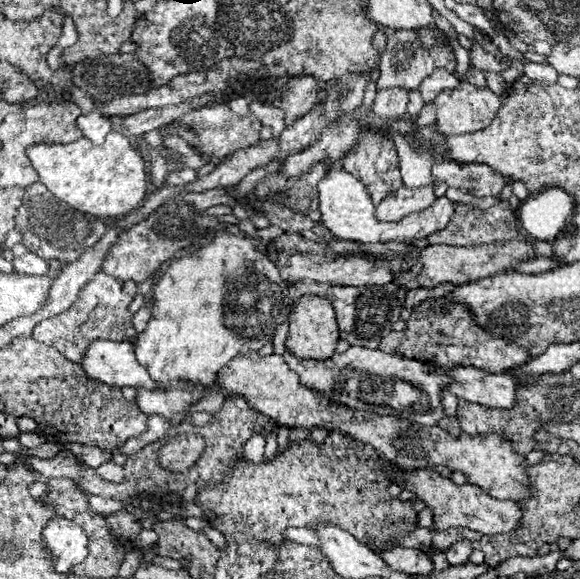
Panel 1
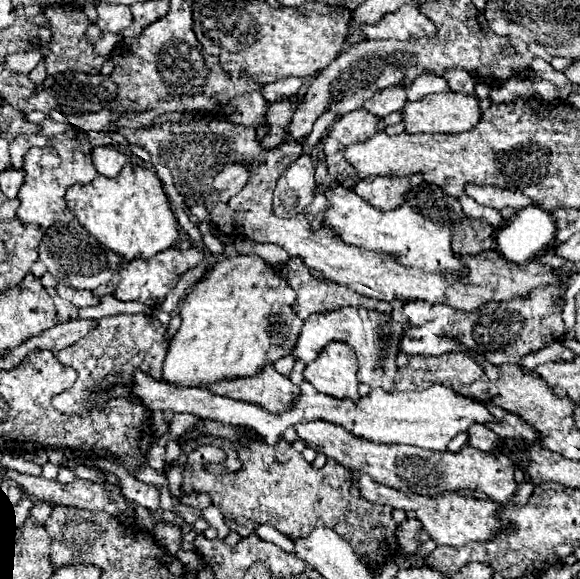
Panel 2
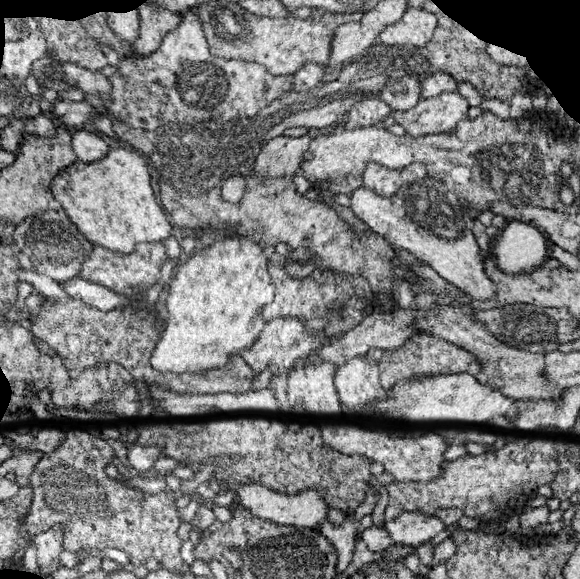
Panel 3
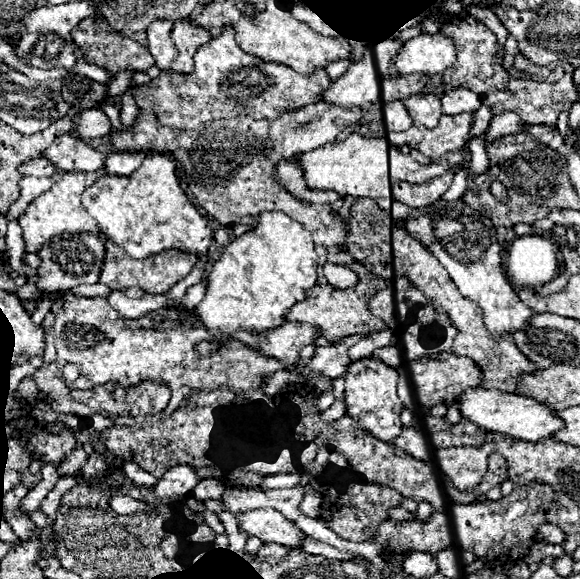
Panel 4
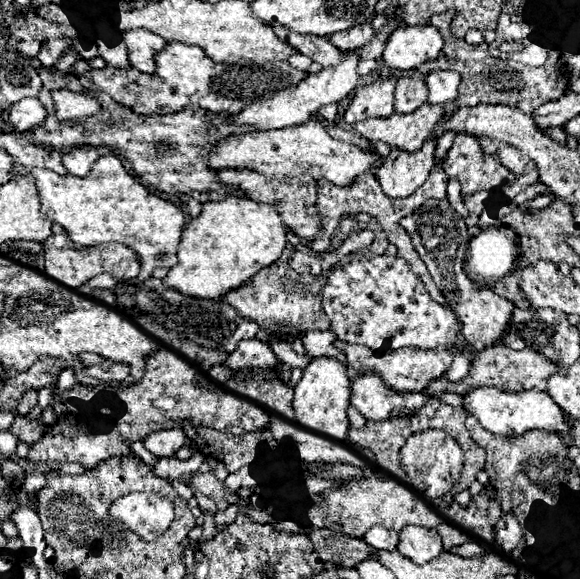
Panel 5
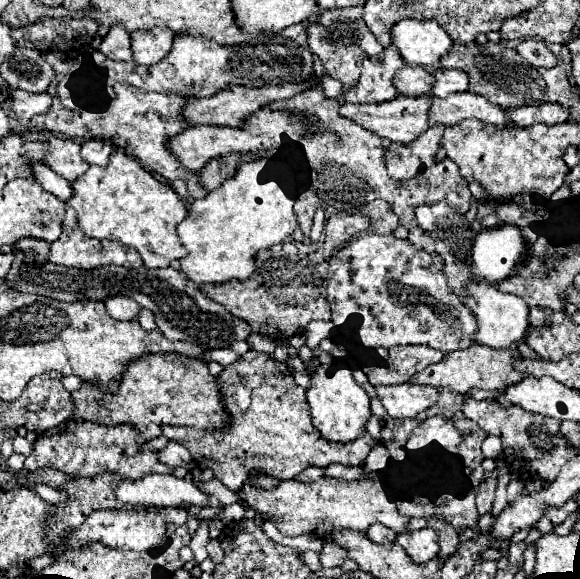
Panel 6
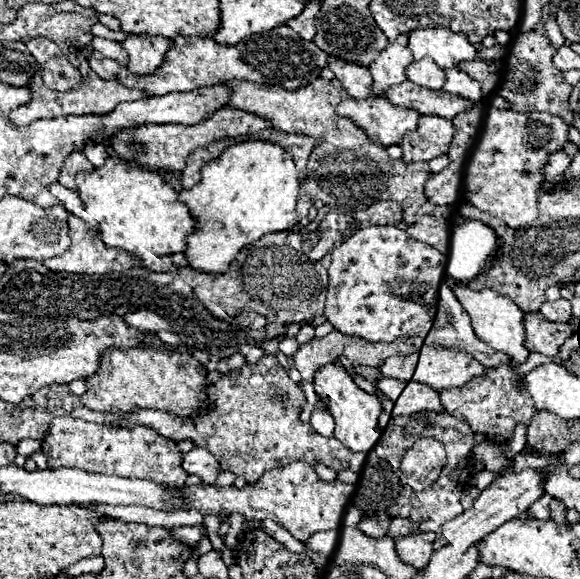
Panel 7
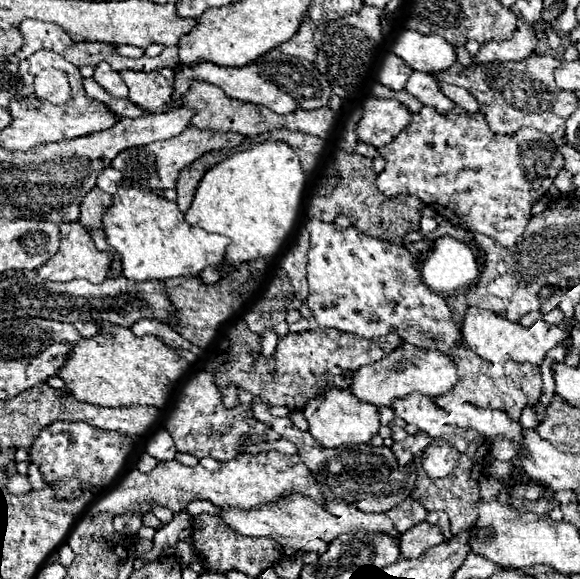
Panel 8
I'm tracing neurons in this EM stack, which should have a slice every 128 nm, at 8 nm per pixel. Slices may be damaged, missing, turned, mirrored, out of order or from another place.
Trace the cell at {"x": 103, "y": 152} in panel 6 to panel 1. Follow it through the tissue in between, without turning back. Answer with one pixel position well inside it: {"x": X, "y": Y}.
{"x": 94, "y": 126}

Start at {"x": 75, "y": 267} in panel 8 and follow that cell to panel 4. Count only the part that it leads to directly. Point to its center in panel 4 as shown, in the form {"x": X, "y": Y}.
{"x": 119, "y": 271}

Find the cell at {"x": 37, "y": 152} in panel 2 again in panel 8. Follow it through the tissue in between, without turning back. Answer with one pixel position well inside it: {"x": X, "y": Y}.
{"x": 21, "y": 244}

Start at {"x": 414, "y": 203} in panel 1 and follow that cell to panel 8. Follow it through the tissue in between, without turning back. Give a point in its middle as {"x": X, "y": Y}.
{"x": 385, "y": 118}

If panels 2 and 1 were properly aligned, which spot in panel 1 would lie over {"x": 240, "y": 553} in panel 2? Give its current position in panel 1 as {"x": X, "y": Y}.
{"x": 219, "y": 541}

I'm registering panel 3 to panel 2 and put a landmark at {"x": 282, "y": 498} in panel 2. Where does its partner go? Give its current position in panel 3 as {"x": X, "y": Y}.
{"x": 267, "y": 461}

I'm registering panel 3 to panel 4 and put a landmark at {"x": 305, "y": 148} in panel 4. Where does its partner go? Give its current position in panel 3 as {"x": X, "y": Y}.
{"x": 273, "y": 142}

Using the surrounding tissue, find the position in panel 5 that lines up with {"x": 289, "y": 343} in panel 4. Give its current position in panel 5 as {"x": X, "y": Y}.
{"x": 249, "y": 330}

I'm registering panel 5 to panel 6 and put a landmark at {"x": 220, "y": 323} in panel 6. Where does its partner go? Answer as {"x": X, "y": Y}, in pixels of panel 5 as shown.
{"x": 218, "y": 326}

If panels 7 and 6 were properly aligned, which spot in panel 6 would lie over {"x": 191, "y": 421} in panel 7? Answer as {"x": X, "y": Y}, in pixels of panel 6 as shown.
{"x": 175, "y": 411}

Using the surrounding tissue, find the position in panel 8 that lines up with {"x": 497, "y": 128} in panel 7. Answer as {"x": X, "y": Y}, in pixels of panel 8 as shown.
{"x": 498, "y": 143}

